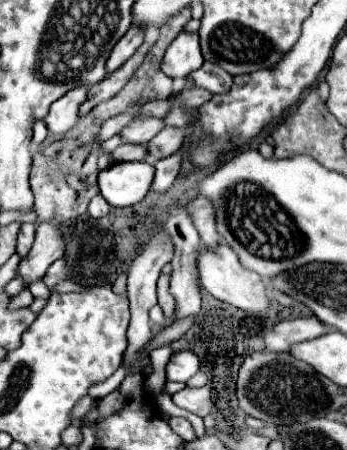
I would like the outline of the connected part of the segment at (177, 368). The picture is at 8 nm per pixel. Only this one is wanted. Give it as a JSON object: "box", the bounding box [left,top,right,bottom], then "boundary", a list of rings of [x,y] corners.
{"box":[167,350,201,382],"boundary":[[[181,350],[175,352],[167,364],[167,380],[173,382],[187,382],[191,376],[197,374],[201,362],[197,360],[197,356],[189,350]]]}

